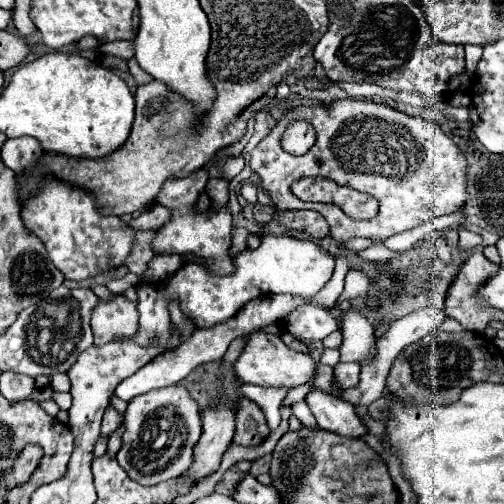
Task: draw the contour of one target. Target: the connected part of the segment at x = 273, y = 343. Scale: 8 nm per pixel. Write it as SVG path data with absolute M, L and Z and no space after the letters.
M254 330L246 336L246 344L234 362L236 376L246 384L258 386L286 386L294 388L308 382L314 376L316 362L306 352L290 350L276 334L268 334L264 330Z

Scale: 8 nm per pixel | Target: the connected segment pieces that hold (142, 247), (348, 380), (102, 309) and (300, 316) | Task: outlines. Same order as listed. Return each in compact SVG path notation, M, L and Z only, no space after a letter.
M140 230L138 232L138 238L136 238L136 248L132 250L132 256L128 256L126 260L126 266L132 274L136 276L142 276L148 268L148 262L158 256L152 248L152 240L156 238L156 232L158 230Z
M338 362L334 366L334 378L338 380L340 388L352 388L358 384L358 376L360 376L360 366L354 362Z
M122 294L112 302L100 302L92 314L94 346L104 346L136 334L136 306L136 301L131 302Z
M302 304L286 316L284 328L302 342L308 342L308 340L314 342L314 340L320 340L320 338L328 336L330 332L334 332L338 328L338 322L328 310L310 306L310 304Z

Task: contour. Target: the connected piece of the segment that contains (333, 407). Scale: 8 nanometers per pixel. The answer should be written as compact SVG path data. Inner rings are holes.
M310 390L306 394L306 404L312 410L318 426L330 432L340 432L344 436L362 438L368 430L360 422L354 406L330 392Z

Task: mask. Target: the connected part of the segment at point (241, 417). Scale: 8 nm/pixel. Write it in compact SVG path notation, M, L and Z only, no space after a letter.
M240 398L236 410L236 434L232 442L240 446L258 446L268 434L270 430L262 408L248 398Z

